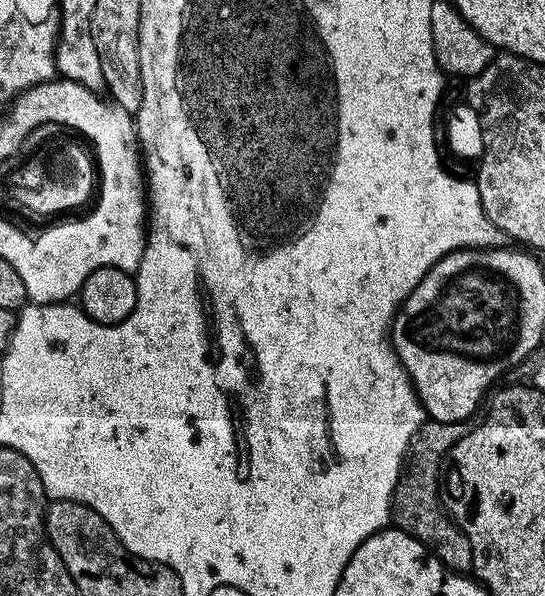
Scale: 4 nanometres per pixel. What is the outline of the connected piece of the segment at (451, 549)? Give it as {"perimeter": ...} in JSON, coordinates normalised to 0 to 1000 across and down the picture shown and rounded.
{"perimeter":[[[800,703],[778,706],[754,735],[721,839],[723,883],[782,911],[826,958],[844,961],[864,958],[868,914],[861,914],[861,901],[853,901],[853,894],[820,861],[815,839],[809,836],[809,792],[815,789],[817,772],[829,747],[846,740],[846,733],[853,733],[859,721],[855,708],[818,710]]]}

